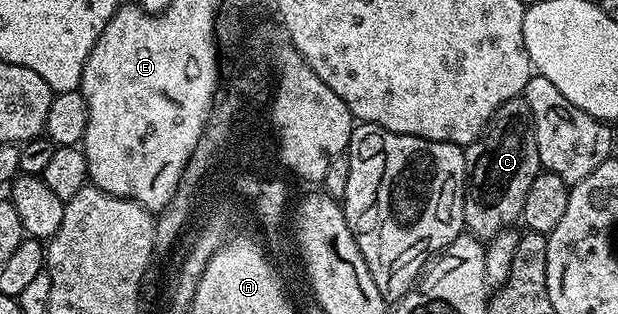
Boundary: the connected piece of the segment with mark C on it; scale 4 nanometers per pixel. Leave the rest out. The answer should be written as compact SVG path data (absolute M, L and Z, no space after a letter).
M518 96L507 100L497 109L493 114L492 120L485 128L485 132L480 134L473 143L467 147L464 147L465 152L465 164L467 167L467 185L465 188L465 230L468 233L474 234L475 237L482 240L490 240L499 236L499 232L510 229L521 217L523 212L523 204L527 200L527 192L531 188L531 184L535 184L535 176L542 173L541 161L539 160L539 148L535 144L535 128L533 127L533 117L531 116L531 108L527 104L527 100L523 96Z

